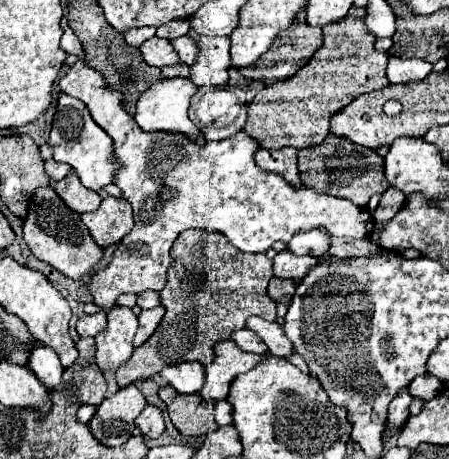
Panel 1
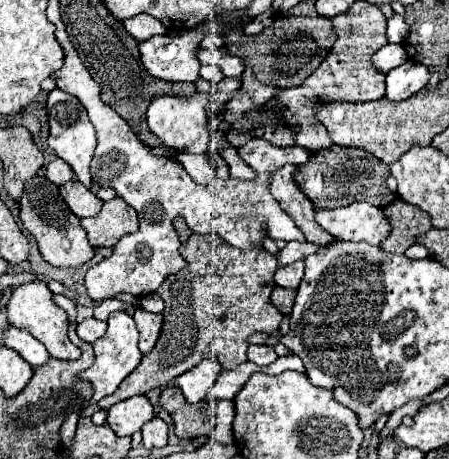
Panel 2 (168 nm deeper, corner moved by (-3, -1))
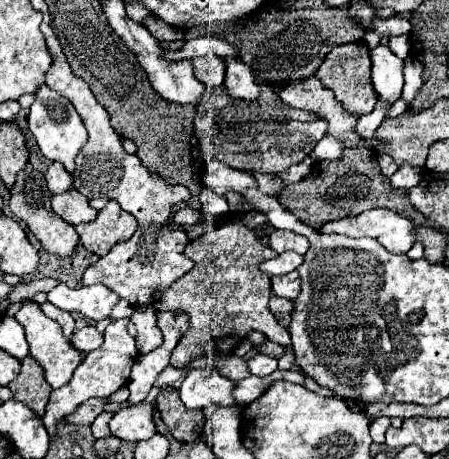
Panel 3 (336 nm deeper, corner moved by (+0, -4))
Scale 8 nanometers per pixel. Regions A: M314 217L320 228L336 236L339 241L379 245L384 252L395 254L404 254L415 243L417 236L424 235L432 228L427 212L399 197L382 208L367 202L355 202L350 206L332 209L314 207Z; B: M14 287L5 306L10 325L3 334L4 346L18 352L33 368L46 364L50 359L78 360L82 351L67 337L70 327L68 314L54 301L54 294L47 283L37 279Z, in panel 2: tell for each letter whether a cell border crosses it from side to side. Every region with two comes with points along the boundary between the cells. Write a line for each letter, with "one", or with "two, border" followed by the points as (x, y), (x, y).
A: two, border (382, 208), (390, 230), (379, 244)
B: two, border (9, 325), (26, 329), (44, 346), (52, 358)

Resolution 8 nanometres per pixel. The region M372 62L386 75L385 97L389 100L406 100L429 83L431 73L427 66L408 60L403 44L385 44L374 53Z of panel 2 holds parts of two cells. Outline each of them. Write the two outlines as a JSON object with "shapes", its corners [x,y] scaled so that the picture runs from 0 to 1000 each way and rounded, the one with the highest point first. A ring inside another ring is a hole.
{"shapes":[[[[864,94],[833,115],[829,135],[842,155],[857,163],[873,155],[873,148],[893,146],[909,129],[898,96]]],[[[909,131],[893,146],[873,148],[860,161],[857,211],[866,218],[904,218],[927,207],[951,181],[960,159],[944,139]]]]}

